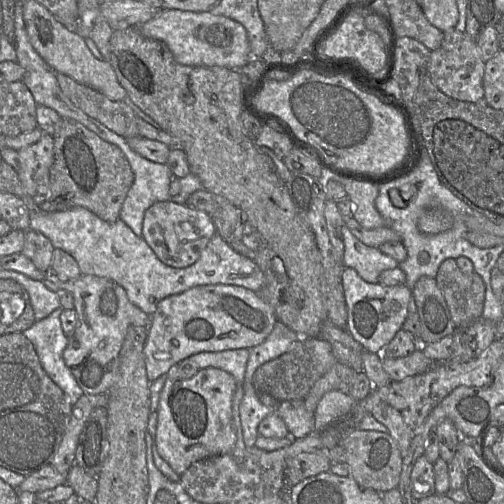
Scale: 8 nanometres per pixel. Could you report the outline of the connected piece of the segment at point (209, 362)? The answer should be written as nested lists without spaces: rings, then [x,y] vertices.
[[[233,349],[216,352],[200,352],[194,354],[179,364],[196,366],[200,370],[206,368],[219,368],[230,373],[236,381],[236,390],[232,399],[232,419],[236,430],[236,444],[232,455],[241,459],[246,450],[243,442],[243,433],[240,421],[240,404],[244,395],[243,382],[249,358],[249,349]]]

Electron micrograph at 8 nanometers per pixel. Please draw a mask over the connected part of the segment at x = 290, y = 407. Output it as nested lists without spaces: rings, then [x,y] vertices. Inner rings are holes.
[[[303,400],[279,402],[275,411],[285,422],[293,439],[301,439],[317,432],[315,429],[314,412],[307,410]]]

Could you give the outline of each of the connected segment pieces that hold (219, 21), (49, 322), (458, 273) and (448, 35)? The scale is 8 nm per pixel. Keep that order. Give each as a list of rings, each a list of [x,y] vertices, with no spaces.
[[[160,10],[151,20],[138,27],[147,38],[163,42],[174,59],[186,66],[224,67],[238,70],[252,59],[248,35],[239,22],[209,12]]]
[[[59,307],[46,318],[35,321],[32,327],[22,333],[33,344],[44,371],[74,405],[84,392],[63,359],[69,339],[61,326],[63,310]]]
[[[454,259],[444,260],[435,277],[456,328],[482,318],[486,287],[477,273],[463,273]]]
[[[455,29],[444,32],[442,44],[431,51],[426,69],[434,85],[445,95],[465,102],[478,102],[483,99],[485,62],[481,58],[476,41],[467,33]]]

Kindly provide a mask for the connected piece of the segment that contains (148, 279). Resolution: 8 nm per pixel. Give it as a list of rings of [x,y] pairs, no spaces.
[[[26,195],[21,198],[29,208],[29,229],[41,232],[51,241],[54,248],[59,248],[69,253],[77,261],[83,275],[110,278],[123,287],[130,302],[151,316],[156,311],[157,305],[161,300],[171,295],[185,292],[196,286],[224,284],[244,287],[258,293],[265,283],[264,274],[257,264],[234,251],[217,232],[210,239],[195,263],[185,268],[174,268],[161,262],[145,240],[137,236],[120,219],[115,222],[107,222],[83,207],[75,207],[58,212],[46,212],[36,205],[29,196]]]

